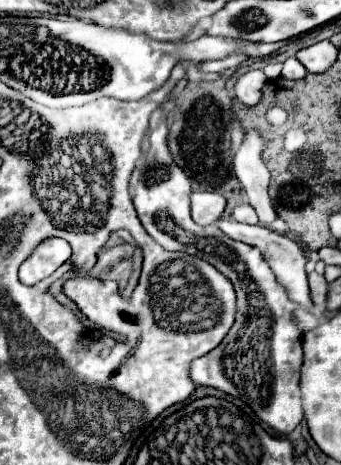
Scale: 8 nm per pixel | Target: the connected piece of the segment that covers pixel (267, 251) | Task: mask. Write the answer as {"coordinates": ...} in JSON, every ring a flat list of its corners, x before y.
{"coordinates":[[220,219,216,223,228,237,236,239,236,241,242,241,246,245,252,245,252,247,258,247,262,251,262,257,266,259,266,263,270,265,270,269,274,271,276,279,286,287,288,295,292,301,300,303,304,309,310,309,312,307,312,301,310,301,310,291,308,291,308,279,306,279,306,271,304,271,304,265,306,265,306,257,302,253,302,249,298,247,296,241,288,239,286,235,280,235,276,231,270,231,266,227,260,227,260,225,244,225,244,223,238,223,238,221,230,221,230,219]]}

